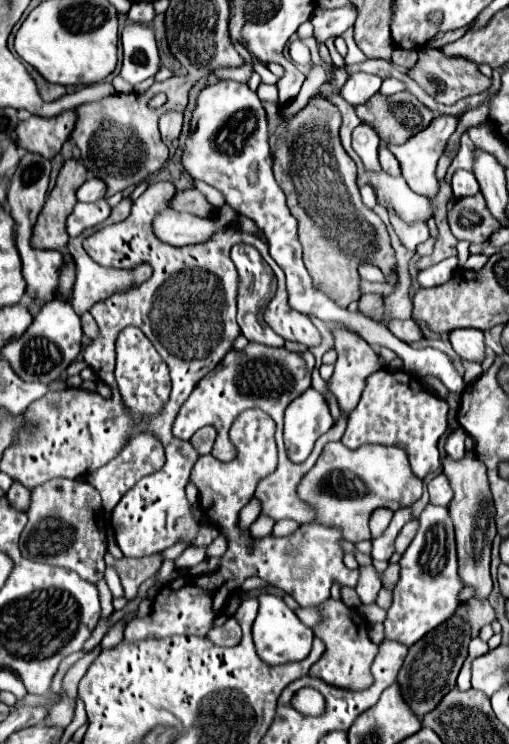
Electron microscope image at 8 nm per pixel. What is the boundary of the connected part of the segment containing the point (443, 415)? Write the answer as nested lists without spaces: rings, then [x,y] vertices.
[[[379,370],[369,376],[359,406],[349,414],[349,424],[341,442],[351,450],[363,444],[399,446],[409,454],[413,474],[423,480],[427,474],[441,468],[437,442],[447,430],[447,412],[447,402],[429,392],[421,378],[403,370]]]

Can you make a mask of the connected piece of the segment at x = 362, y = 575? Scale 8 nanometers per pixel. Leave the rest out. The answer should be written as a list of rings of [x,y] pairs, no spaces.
[[[373,564],[369,566],[359,566],[359,582],[355,586],[359,598],[363,604],[373,604],[375,598],[377,598],[377,592],[381,590],[381,578],[375,570]]]

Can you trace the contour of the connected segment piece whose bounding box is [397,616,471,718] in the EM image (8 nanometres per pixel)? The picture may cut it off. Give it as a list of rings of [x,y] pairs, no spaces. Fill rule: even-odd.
[[[453,616],[453,620],[447,620],[447,624],[441,624],[441,628],[435,628],[433,632],[429,632],[429,636],[425,636],[425,640],[419,640],[409,648],[405,664],[399,670],[397,682],[401,686],[403,698],[419,718],[431,712],[441,702],[441,698],[451,688],[455,688],[455,678],[461,670],[463,660],[467,658],[469,640],[471,640],[469,624],[463,622],[459,616]]]

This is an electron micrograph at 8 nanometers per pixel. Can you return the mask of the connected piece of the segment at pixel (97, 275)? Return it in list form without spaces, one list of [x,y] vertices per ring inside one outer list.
[[[75,236],[75,238],[69,240],[69,252],[71,252],[71,256],[73,256],[75,264],[77,264],[77,282],[75,282],[75,290],[73,290],[73,298],[71,298],[71,306],[73,306],[73,310],[75,310],[77,314],[87,312],[95,302],[105,300],[105,298],[111,296],[113,292],[125,292],[125,290],[129,290],[129,288],[133,288],[133,286],[143,284],[143,282],[149,280],[151,274],[153,274],[153,268],[151,268],[149,264],[141,264],[141,266],[137,266],[137,268],[133,268],[133,270],[117,270],[117,268],[99,266],[99,264],[95,264],[95,262],[87,256],[87,252],[85,252],[83,246],[81,246],[81,242],[83,242],[81,236]]]

